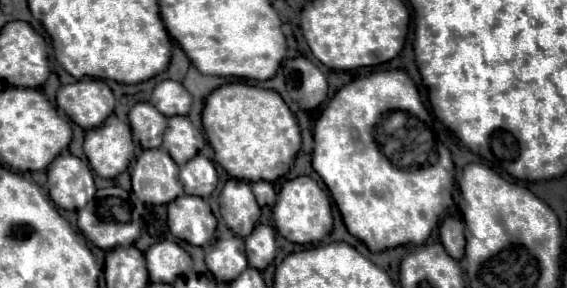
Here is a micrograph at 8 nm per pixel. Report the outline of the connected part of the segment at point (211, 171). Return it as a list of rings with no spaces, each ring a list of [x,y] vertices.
[[[194,156],[186,166],[180,168],[180,182],[186,194],[208,198],[218,184],[216,168],[208,158]]]

